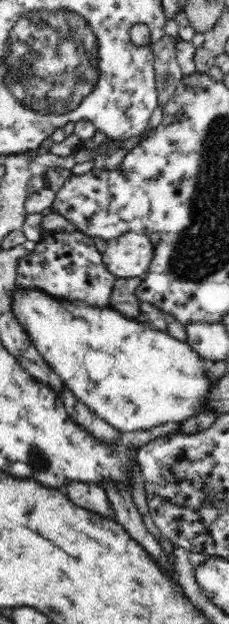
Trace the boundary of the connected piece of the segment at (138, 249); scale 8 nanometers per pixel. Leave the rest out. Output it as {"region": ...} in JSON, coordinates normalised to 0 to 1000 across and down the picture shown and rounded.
{"region":[[[559,372],[463,389],[445,415],[467,433],[524,447],[620,447],[672,412],[664,385],[638,375]]]}

